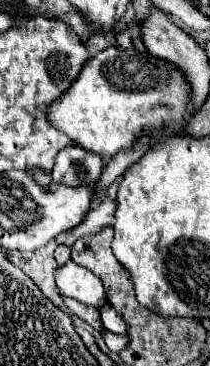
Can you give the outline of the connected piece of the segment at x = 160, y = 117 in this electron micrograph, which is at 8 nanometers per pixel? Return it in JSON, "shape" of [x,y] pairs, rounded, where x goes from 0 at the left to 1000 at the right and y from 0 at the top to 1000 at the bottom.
{"shape":[[[510,128],[471,139],[452,156],[414,161],[367,216],[338,227],[338,238],[290,254],[233,287],[224,320],[233,336],[300,358],[357,396],[462,418],[481,429],[538,429],[567,407],[614,407],[681,352],[719,358],[729,374],[767,374],[776,363],[824,363],[862,352],[881,298],[900,287],[900,232],[862,194],[824,189],[795,167],[767,167],[710,145],[652,145],[643,134],[576,134],[576,128]]]}

